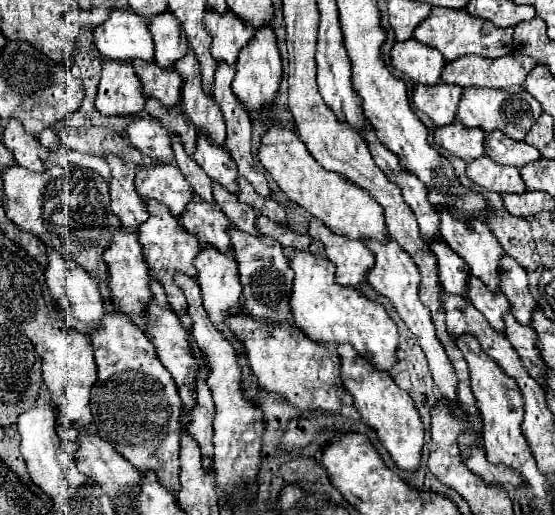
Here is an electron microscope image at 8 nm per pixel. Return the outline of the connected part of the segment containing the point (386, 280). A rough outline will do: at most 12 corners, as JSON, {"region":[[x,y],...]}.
{"region":[[396,240],[376,254],[368,282],[390,298],[418,338],[442,396],[456,400],[456,374],[418,298],[420,272]]}

